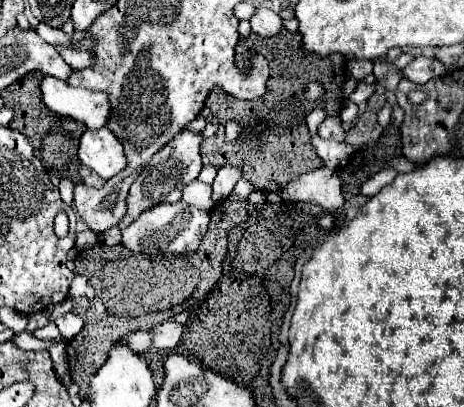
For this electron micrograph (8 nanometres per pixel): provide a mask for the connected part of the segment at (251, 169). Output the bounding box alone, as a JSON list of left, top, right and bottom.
[201,29,345,191]

